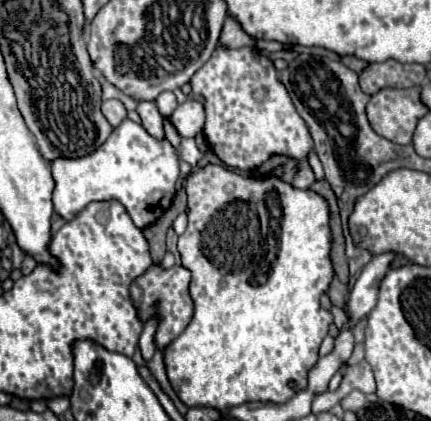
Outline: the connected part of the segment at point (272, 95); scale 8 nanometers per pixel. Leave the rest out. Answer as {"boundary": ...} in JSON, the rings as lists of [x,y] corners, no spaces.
{"boundary":[[[256,43],[252,47],[240,47],[240,49],[218,47],[214,51],[214,55],[210,57],[210,61],[198,73],[194,73],[194,77],[190,79],[190,85],[192,85],[192,95],[204,97],[204,109],[206,109],[204,135],[210,143],[210,149],[228,167],[248,171],[248,169],[254,169],[260,163],[264,163],[270,155],[284,153],[284,155],[296,157],[300,161],[300,173],[296,175],[292,185],[300,187],[300,189],[306,189],[314,183],[316,177],[314,177],[314,173],[312,173],[312,169],[306,161],[308,151],[314,147],[312,137],[308,133],[308,127],[302,121],[302,117],[296,113],[294,103],[292,103],[284,83],[280,83],[280,79],[276,77],[274,63],[256,47]]]}

